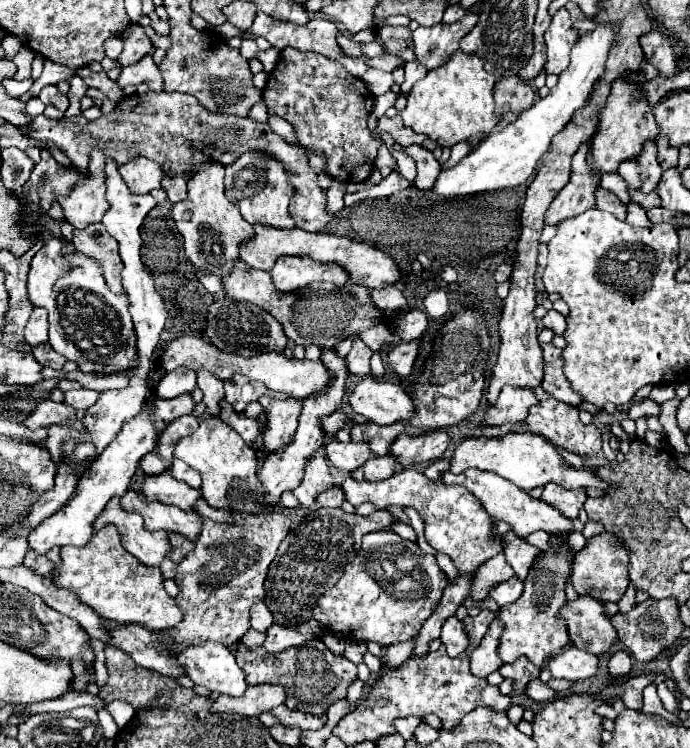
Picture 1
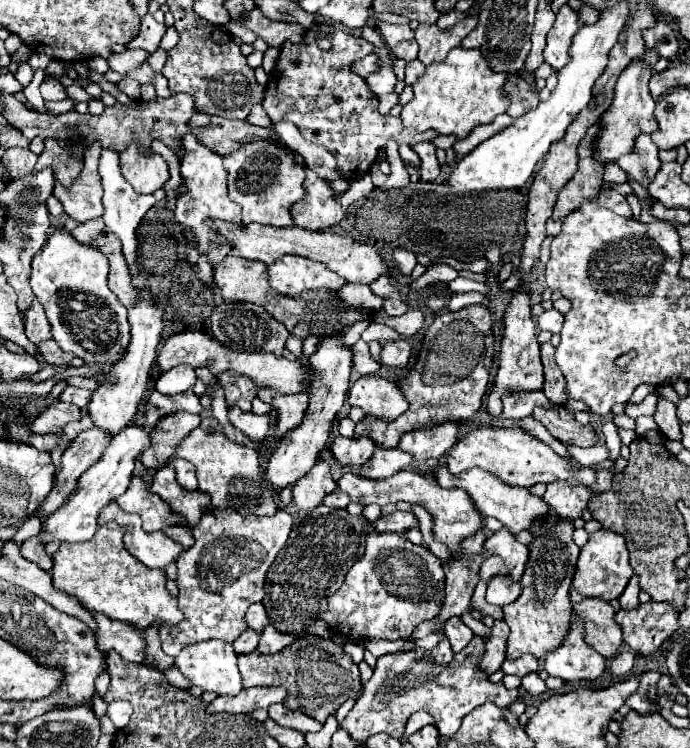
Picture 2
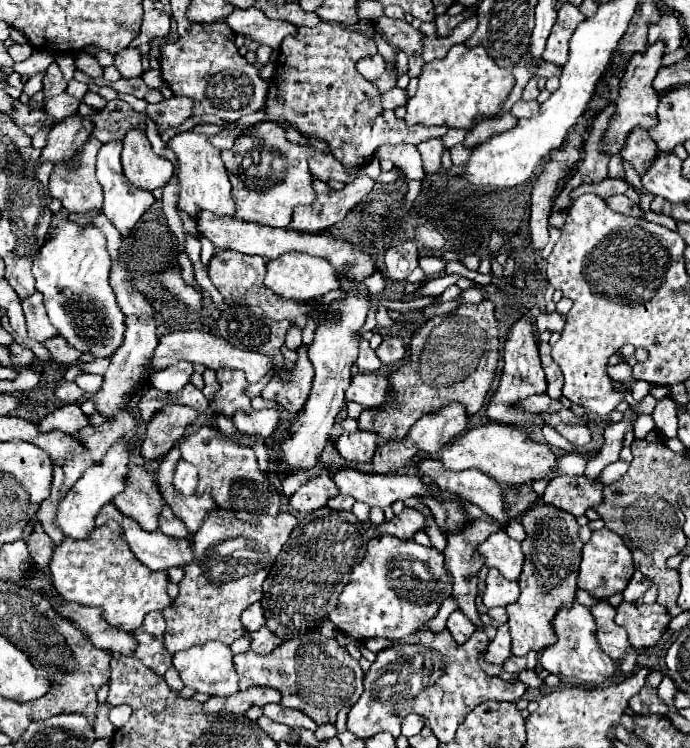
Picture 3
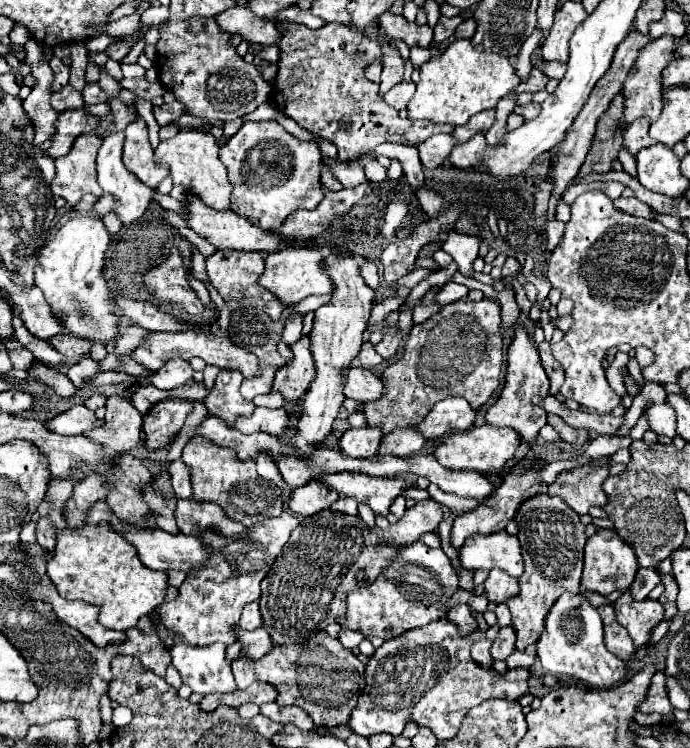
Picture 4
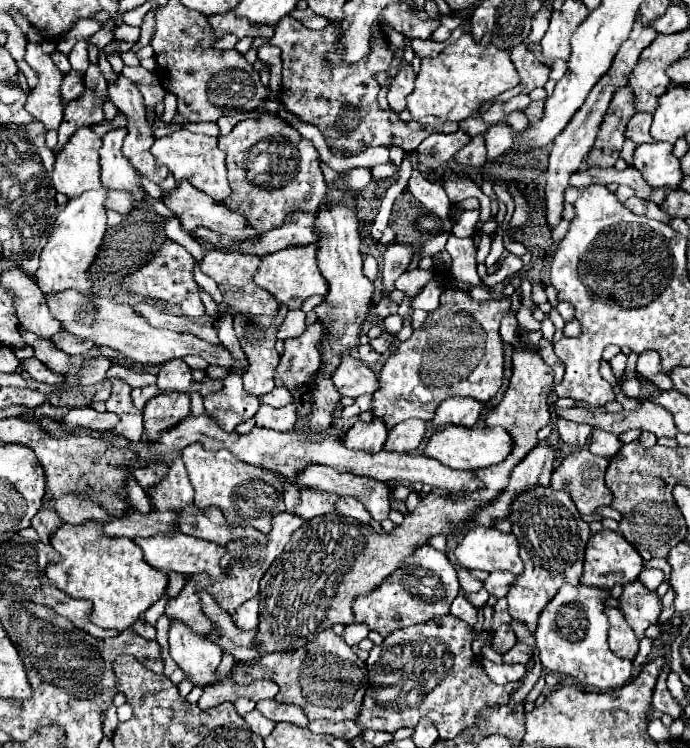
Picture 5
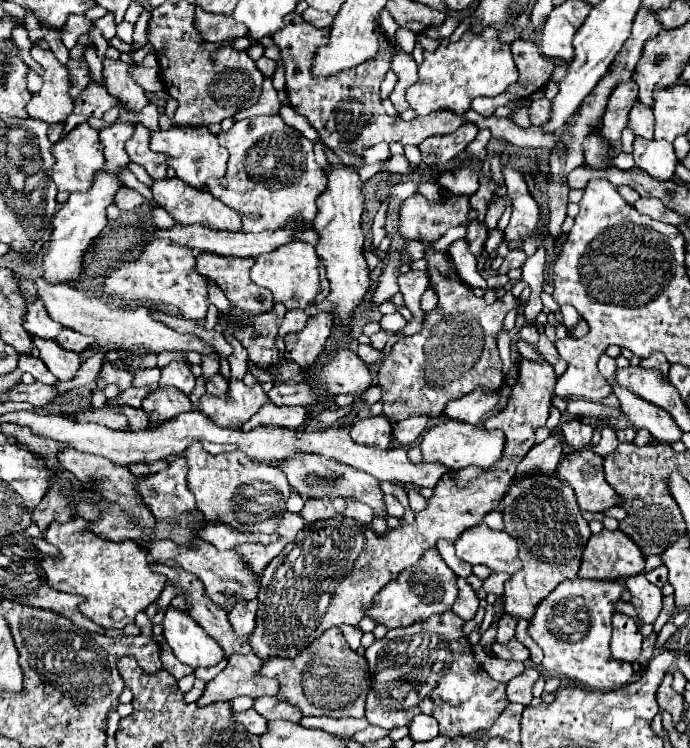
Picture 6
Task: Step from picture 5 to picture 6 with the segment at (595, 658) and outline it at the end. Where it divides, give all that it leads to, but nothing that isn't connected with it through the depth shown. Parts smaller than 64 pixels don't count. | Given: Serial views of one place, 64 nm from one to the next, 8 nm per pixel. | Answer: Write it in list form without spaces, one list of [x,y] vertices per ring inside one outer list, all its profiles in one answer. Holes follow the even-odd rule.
[[[564,580],[538,604],[534,620],[528,622],[530,638],[542,648],[542,666],[560,676],[594,690],[616,690],[626,686],[632,676],[632,664],[618,662],[610,654],[610,632],[616,604],[626,590],[624,580]]]

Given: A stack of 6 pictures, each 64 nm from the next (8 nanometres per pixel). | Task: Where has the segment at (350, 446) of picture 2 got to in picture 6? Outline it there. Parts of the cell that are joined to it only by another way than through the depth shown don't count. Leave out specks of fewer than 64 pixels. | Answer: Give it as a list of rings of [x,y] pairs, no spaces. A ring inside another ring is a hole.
[[[372,416],[372,418],[362,418],[352,426],[350,432],[352,440],[364,446],[374,446],[388,450],[392,436],[392,424],[386,420],[386,416]]]

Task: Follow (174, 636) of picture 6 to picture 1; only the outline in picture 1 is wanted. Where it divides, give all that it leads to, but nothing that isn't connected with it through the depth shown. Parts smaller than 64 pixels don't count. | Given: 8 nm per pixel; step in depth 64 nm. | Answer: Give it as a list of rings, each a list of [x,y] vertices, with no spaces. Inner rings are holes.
[[[198,644],[188,646],[178,654],[178,664],[186,668],[186,674],[194,684],[206,686],[212,692],[242,696],[246,690],[244,672],[236,664],[234,654],[224,644]]]

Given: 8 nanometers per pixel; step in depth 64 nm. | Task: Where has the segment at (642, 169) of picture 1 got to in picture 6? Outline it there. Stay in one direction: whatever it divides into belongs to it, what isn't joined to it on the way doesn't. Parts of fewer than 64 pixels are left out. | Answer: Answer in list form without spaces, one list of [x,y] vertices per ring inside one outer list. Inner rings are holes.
[[[636,100],[634,108],[630,110],[630,122],[628,122],[628,126],[634,130],[636,136],[652,140],[652,132],[654,132],[654,114],[652,114],[652,108],[646,108],[640,100]]]

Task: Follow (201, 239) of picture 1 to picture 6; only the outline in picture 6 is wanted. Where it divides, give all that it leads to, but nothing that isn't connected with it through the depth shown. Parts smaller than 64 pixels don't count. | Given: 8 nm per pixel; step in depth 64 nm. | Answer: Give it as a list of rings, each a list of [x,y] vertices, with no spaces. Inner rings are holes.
[[[206,124],[200,126],[172,126],[168,130],[156,130],[150,132],[150,150],[168,154],[168,166],[176,170],[176,176],[190,184],[192,188],[206,188],[206,182],[210,178],[216,178],[222,182],[222,176],[226,172],[226,162],[228,162],[228,152],[226,148],[220,148],[216,136],[206,128]]]

